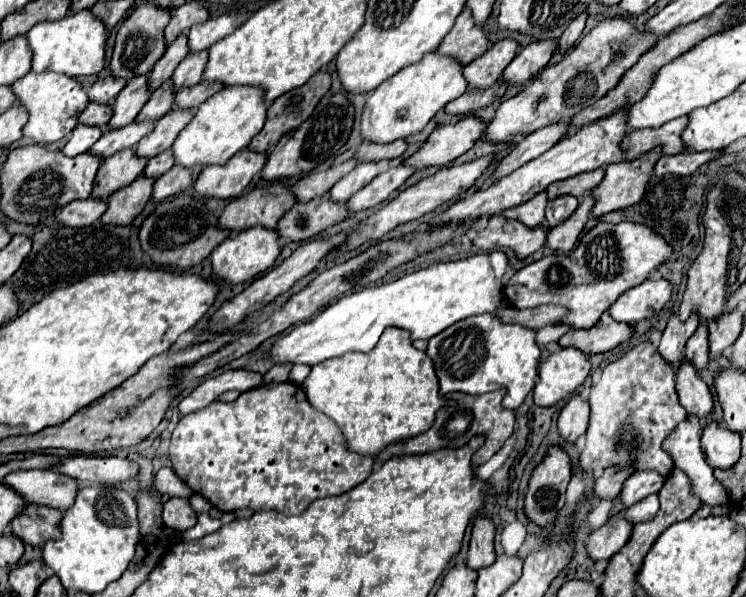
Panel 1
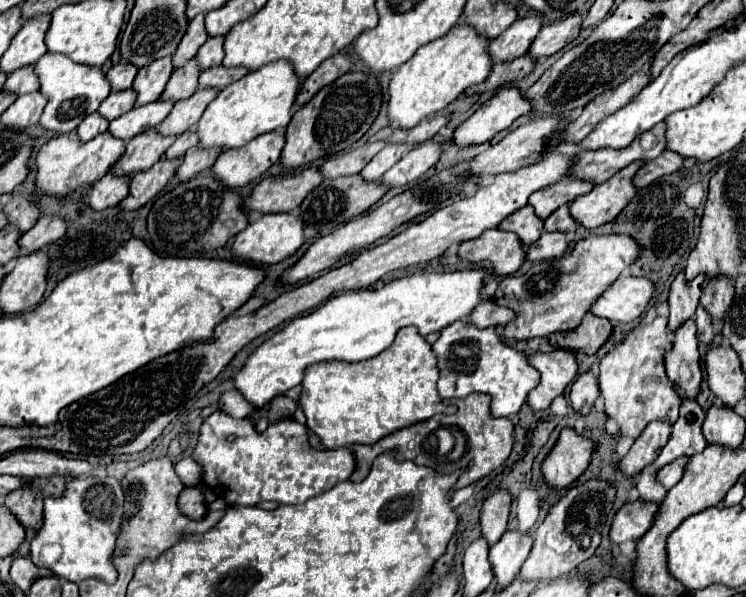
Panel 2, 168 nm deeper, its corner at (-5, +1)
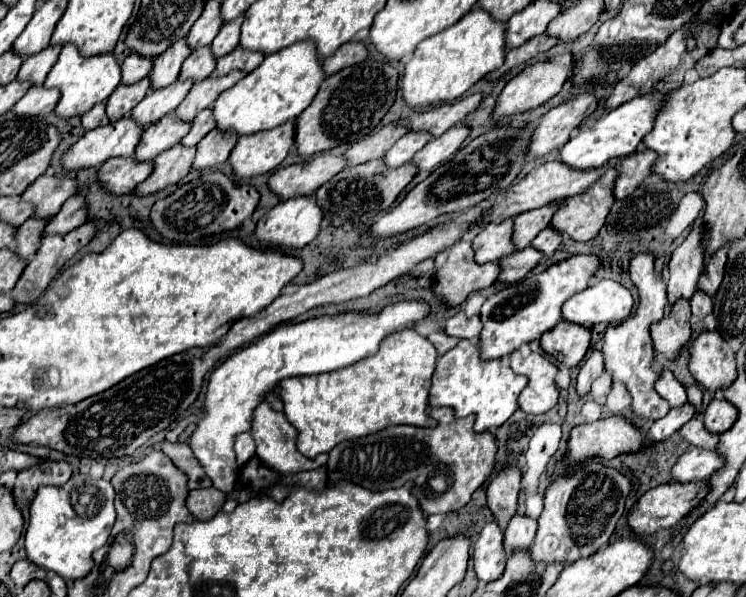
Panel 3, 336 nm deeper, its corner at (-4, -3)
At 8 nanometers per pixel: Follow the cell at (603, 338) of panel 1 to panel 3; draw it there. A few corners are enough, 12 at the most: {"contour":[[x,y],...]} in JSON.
{"contour":[[559,321],[541,349],[577,367],[591,343],[587,327]]}

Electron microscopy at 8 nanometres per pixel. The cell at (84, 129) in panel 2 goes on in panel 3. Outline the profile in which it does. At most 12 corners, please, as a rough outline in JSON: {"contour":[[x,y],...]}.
{"contour":[[105,103],[95,105],[83,115],[87,131],[107,125]]}

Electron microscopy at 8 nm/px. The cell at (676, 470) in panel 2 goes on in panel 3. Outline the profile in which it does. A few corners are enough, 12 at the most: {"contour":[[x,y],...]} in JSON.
{"contour":[[691,447],[673,481],[701,481],[725,465],[717,451]]}

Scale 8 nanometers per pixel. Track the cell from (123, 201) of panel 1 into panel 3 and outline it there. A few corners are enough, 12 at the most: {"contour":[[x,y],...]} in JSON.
{"contour":[[173,145],[135,193],[151,195],[189,173],[195,147]]}

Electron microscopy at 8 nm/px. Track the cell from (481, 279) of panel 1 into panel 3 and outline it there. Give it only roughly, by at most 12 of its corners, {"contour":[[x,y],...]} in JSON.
{"contour":[[403,301],[279,325],[209,377],[189,439],[231,493],[233,443],[279,381],[349,367],[429,313]]}

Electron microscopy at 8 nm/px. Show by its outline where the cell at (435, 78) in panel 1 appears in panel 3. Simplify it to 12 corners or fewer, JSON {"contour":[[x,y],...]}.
{"contour":[[473,7],[405,65],[411,107],[459,99],[503,65],[507,23]]}

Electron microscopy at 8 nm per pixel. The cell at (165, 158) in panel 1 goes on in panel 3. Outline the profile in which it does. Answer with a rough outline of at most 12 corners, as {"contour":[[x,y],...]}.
{"contour":[[211,107],[203,109],[191,131],[181,139],[183,145],[197,145],[211,129],[215,119]]}

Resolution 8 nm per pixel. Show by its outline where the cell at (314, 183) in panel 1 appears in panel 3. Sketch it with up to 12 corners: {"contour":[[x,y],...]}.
{"contour":[[397,121],[379,133],[357,141],[345,153],[359,165],[379,159],[409,127]]}

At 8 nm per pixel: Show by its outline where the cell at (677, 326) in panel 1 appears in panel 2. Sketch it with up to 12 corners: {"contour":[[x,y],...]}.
{"contour":[[680,273],[670,289],[670,333],[688,321],[700,301],[704,275],[686,283]]}

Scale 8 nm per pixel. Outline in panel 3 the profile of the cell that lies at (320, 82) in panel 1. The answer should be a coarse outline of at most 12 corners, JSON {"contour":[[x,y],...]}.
{"contour":[[361,41],[345,43],[323,61],[325,75],[361,63],[369,49]]}

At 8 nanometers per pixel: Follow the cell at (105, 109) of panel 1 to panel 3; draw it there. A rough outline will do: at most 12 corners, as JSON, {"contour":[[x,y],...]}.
{"contour":[[145,77],[135,85],[119,85],[107,99],[107,115],[117,121],[151,89]]}

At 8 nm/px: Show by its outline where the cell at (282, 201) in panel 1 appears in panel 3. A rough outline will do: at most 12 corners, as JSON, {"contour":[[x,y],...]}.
{"contour":[[319,153],[279,167],[269,187],[283,199],[311,195],[347,159]]}

